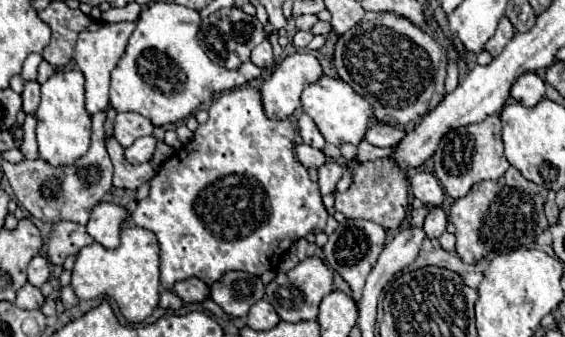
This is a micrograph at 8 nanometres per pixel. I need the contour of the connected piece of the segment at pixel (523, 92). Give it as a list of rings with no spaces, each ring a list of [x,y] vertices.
[[[524,73],[510,89],[510,95],[526,105],[526,107],[534,107],[538,101],[544,99],[544,81],[536,75],[536,73]]]

